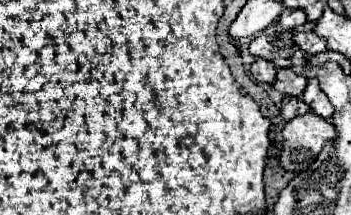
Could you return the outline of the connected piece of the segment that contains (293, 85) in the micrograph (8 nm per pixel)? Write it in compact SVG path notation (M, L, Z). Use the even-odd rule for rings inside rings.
M279 68L277 70L277 78L273 82L273 88L279 90L281 94L301 96L305 86L307 86L307 80L303 76L299 76L299 74L293 74L291 68Z

